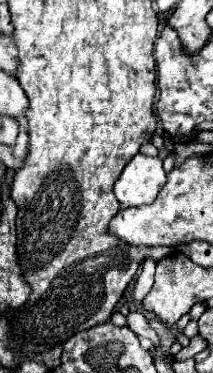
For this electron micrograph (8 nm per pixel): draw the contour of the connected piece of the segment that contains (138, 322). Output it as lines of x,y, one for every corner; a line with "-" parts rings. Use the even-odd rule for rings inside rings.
130,312
130,314
126,316
126,320
128,320
126,326
128,326
136,336
140,336
140,338
150,338
154,344
158,344
158,336
156,336
156,332
150,328
148,320
144,318
144,314
140,314
140,312

